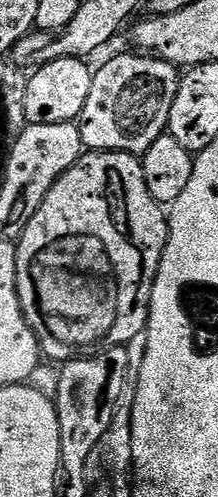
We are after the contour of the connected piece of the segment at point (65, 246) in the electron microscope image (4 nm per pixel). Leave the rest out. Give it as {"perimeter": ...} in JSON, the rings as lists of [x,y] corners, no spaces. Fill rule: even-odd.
{"perimeter":[[[107,150],[105,152],[86,152],[79,160],[44,196],[44,204],[28,220],[28,228],[24,228],[22,237],[17,239],[18,255],[16,256],[16,288],[18,289],[18,299],[20,308],[28,320],[28,324],[35,328],[41,328],[46,325],[46,330],[62,346],[90,346],[86,348],[98,348],[103,344],[106,346],[126,346],[134,337],[141,335],[146,329],[146,321],[150,315],[150,297],[154,281],[160,268],[162,253],[166,247],[166,241],[170,235],[170,224],[167,211],[163,203],[157,202],[148,192],[148,184],[144,180],[142,163],[135,155],[119,154],[116,150]]]}

